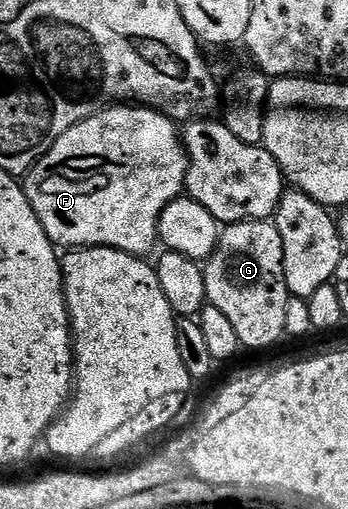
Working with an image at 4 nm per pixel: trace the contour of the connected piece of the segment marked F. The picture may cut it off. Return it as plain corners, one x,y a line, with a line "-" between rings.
119,103
101,109
88,119
76,123
35,163
24,177
24,188
40,227
48,239
62,251
108,247
133,257
145,258
159,244
158,224
168,203
183,196
186,187
186,147
180,129
170,118
149,107

